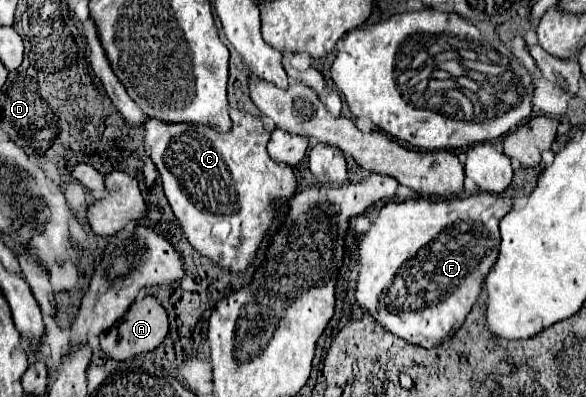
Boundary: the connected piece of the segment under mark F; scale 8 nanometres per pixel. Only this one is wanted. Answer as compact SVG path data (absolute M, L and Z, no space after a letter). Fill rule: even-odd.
M477 192L471 194L467 198L461 200L443 200L443 202L431 202L425 198L411 198L405 202L389 202L387 206L383 206L379 210L379 214L373 218L373 226L367 234L361 236L359 240L359 278L357 278L357 304L365 310L371 312L371 316L385 326L387 330L391 330L395 336L411 342L411 344L419 344L423 348L435 348L439 346L449 332L457 332L461 328L461 324L465 322L465 316L471 312L471 308L477 304L481 292L483 292L483 278L491 272L491 266L495 266L495 258L499 256L499 220L511 210L513 206L513 198L511 196L503 196L503 194L489 194L489 192Z

